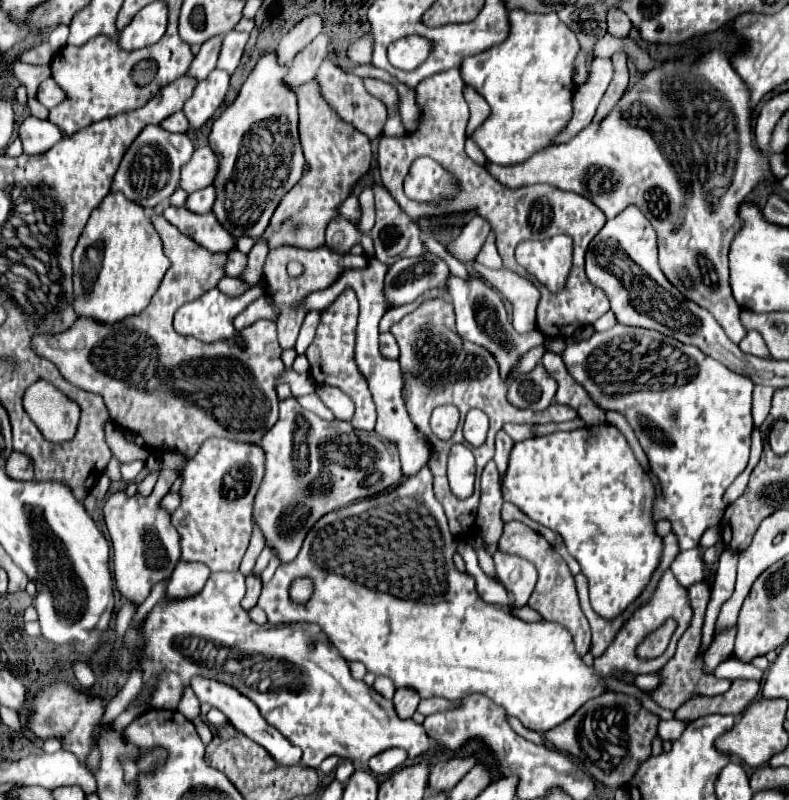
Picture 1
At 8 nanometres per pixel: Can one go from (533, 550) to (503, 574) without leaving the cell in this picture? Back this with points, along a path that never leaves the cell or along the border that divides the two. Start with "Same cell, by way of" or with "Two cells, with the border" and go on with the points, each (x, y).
Two cells, with the border (518, 557), (531, 561), (537, 569), (537, 583), (527, 606)

